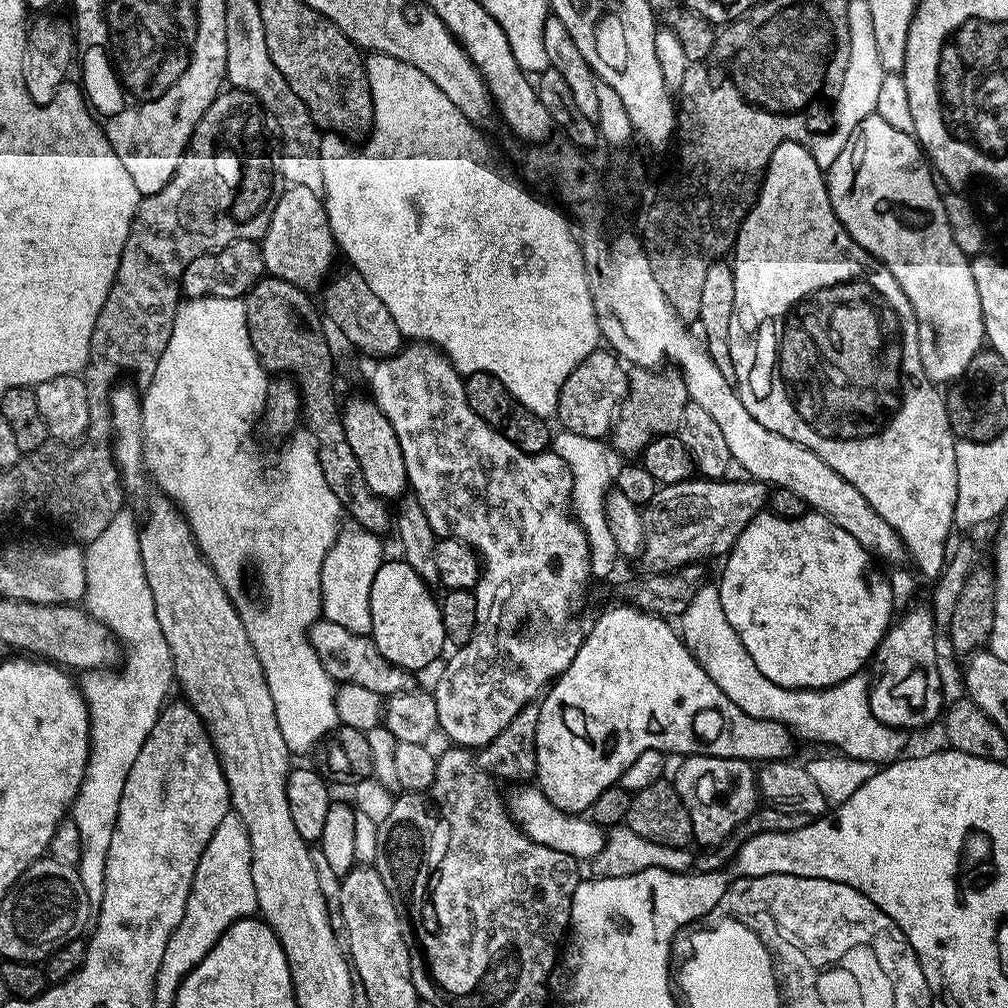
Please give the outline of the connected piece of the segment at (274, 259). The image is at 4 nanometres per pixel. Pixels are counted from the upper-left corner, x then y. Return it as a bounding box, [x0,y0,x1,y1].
[260,184,338,292]

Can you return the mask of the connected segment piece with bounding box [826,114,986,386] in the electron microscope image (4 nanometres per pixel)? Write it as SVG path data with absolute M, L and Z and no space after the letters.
M875 114L862 118L848 147L838 154L834 166L827 169L826 179L828 197L840 225L848 231L850 238L854 238L854 242L858 242L858 246L865 248L874 259L881 260L886 270L894 274L898 286L902 286L918 322L918 342L926 374L937 386L948 386L959 380L976 353L986 344L982 298L978 298L972 261L966 253L958 250L954 242L954 234L946 218L944 196L936 189L937 177L919 140L913 133L898 130Z

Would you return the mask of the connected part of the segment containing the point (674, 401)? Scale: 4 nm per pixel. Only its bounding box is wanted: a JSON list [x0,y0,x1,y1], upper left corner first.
[610,367,690,458]

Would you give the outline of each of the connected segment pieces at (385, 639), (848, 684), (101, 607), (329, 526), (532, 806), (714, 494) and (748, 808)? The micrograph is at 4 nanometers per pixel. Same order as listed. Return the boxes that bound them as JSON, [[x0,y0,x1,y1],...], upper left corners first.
[[370,558,446,674],[678,583,905,766],[70,514,162,910],[142,298,341,752],[506,782,605,862],[643,478,770,573],[674,756,758,846]]

